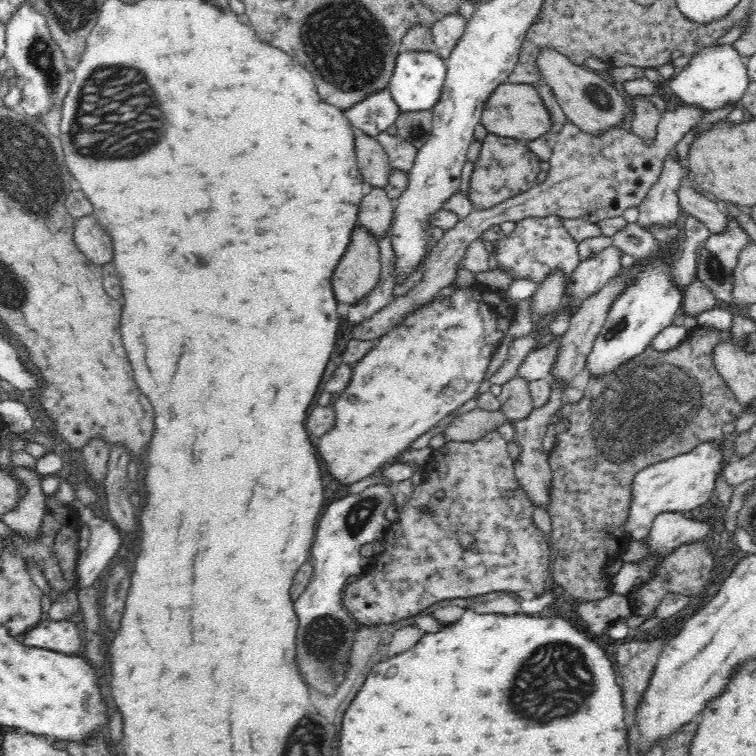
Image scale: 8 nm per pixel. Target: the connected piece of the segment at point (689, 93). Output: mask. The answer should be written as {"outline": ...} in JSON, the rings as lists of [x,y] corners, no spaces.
{"outline":[[[708,43],[690,55],[684,70],[668,80],[672,93],[676,94],[686,106],[700,106],[710,110],[735,105],[741,101],[750,82],[744,57],[732,44]]]}

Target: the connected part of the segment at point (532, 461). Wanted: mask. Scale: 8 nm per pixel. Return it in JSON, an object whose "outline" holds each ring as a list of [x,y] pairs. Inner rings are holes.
{"outline":[[[553,376],[549,381],[551,383],[549,399],[542,406],[537,406],[532,410],[528,418],[512,421],[515,430],[513,442],[520,448],[520,456],[514,461],[514,475],[531,503],[536,507],[547,507],[548,502],[550,502],[548,488],[553,472],[549,466],[549,453],[544,451],[543,441],[547,434],[548,425],[560,415],[560,408],[566,401],[564,392],[566,381],[564,379],[558,381]]]}

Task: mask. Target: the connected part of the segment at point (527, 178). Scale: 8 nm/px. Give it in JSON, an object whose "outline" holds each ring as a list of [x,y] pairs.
{"outline":[[[488,133],[481,143],[482,152],[473,168],[467,194],[473,208],[491,207],[511,196],[530,190],[538,183],[537,175],[541,171],[539,167],[541,160],[526,145],[526,141]]]}

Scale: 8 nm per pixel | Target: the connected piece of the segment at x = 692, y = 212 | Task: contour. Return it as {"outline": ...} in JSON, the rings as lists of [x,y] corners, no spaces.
{"outline":[[[688,183],[680,184],[675,190],[675,195],[684,214],[696,218],[711,232],[720,231],[725,226],[727,216],[718,209],[715,200],[706,195],[702,196]]]}

